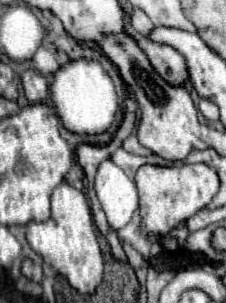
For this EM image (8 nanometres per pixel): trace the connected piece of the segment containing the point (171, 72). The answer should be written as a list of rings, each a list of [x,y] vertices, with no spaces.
[[[142,35],[136,37],[140,49],[146,53],[148,61],[152,63],[154,71],[170,85],[182,85],[188,79],[188,69],[186,69],[186,59],[172,47],[154,43]]]

